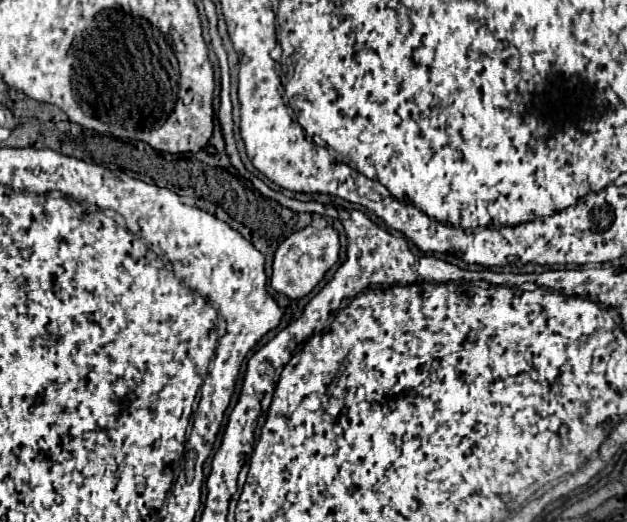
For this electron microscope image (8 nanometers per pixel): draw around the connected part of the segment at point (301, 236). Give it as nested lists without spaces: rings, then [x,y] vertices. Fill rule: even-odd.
[[[308,225],[292,233],[278,245],[274,253],[272,279],[270,279],[272,289],[278,293],[286,293],[292,299],[306,297],[320,283],[324,273],[338,261],[338,251],[340,251],[340,241],[338,241],[338,233],[332,227],[314,229],[312,225]]]

